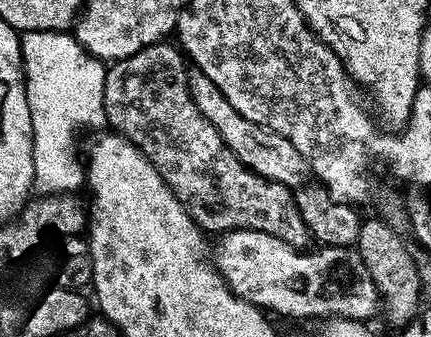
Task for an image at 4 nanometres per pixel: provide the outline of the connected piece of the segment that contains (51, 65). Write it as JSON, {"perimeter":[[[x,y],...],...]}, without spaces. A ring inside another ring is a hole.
{"perimeter":[[[29,31],[20,35],[20,52],[23,58],[24,84],[29,102],[34,138],[34,189],[40,195],[71,194],[84,185],[86,169],[75,142],[76,133],[83,128],[99,128],[106,125],[104,114],[104,78],[106,65],[87,53],[74,35],[66,31]]]}

